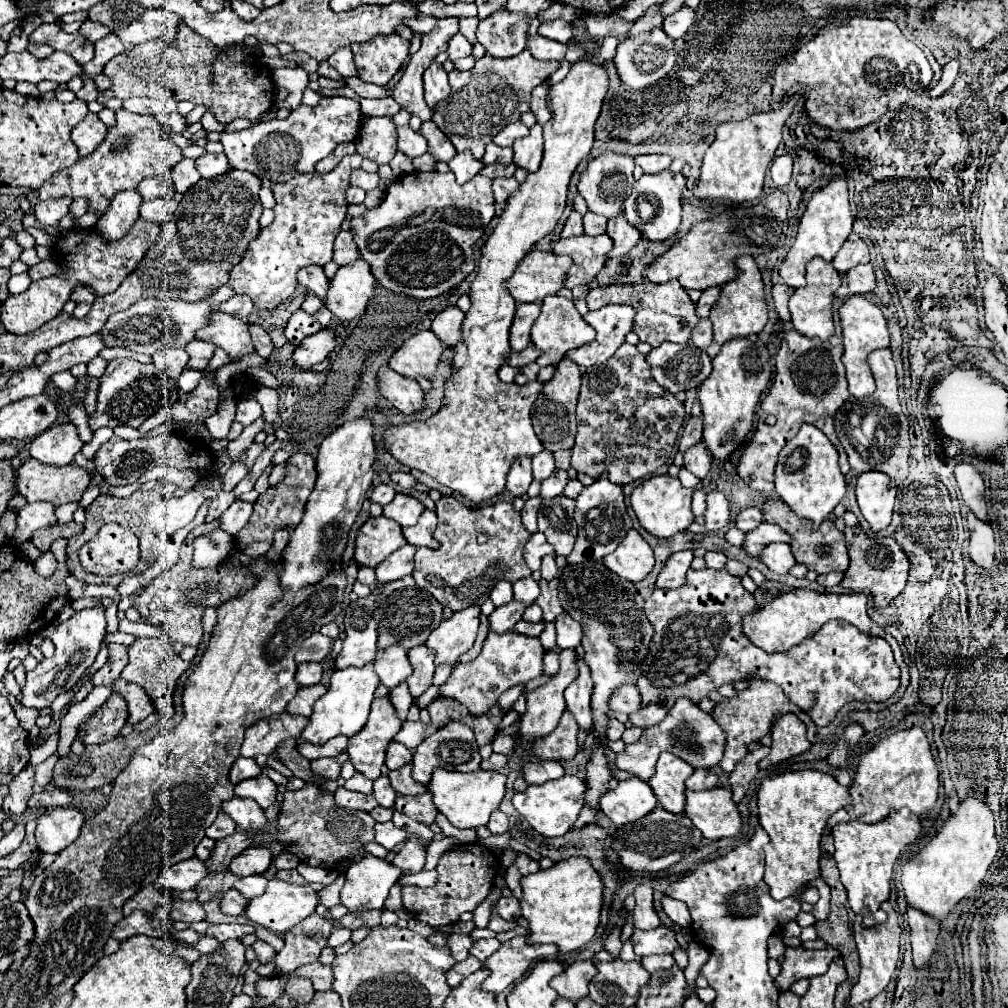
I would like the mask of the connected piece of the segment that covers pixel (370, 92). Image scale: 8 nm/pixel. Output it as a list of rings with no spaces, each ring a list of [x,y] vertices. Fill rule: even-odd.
[[[350,78],[346,80],[348,88],[352,88],[360,98],[384,98],[386,96],[386,88],[376,86],[376,84],[366,84],[360,78]]]

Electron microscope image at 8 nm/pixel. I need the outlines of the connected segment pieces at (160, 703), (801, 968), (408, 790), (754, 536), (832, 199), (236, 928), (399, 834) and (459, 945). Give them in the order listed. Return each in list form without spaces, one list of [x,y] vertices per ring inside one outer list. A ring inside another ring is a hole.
[[[136,638],[136,642],[128,650],[130,662],[122,670],[122,678],[140,684],[152,698],[154,706],[160,710],[160,718],[172,718],[174,714],[174,690],[180,674],[188,670],[190,662],[184,662],[166,638]]]
[[[786,948],[784,964],[780,976],[774,980],[778,990],[790,990],[790,986],[800,978],[812,978],[824,974],[834,960],[832,950],[804,950],[804,948]]]
[[[406,764],[406,766],[398,768],[398,770],[388,772],[388,778],[390,778],[392,788],[398,794],[422,794],[422,792],[426,792],[426,786],[414,782],[410,774],[412,774],[412,764]]]
[[[762,522],[758,528],[754,528],[754,532],[746,534],[746,542],[742,548],[750,556],[760,556],[760,552],[772,542],[792,542],[792,540],[782,528],[776,528],[774,524],[768,524],[768,522]]]
[[[832,180],[828,186],[814,192],[810,202],[806,204],[806,210],[800,218],[796,242],[778,268],[784,284],[788,284],[792,288],[802,288],[806,262],[810,262],[814,256],[822,256],[822,258],[826,256],[826,262],[832,262],[832,258],[842,248],[842,244],[846,242],[850,232],[852,232],[852,214],[850,214],[850,206],[848,206],[848,184],[846,184],[846,180]]]
[[[212,924],[208,928],[208,934],[214,936],[220,942],[226,940],[242,940],[248,934],[254,934],[254,926],[246,926],[246,924]]]
[[[384,822],[384,824],[376,824],[374,826],[376,830],[376,842],[382,844],[386,850],[392,850],[398,842],[402,842],[408,832],[406,830],[400,830],[394,826],[394,822]]]
[[[450,934],[448,936],[448,946],[452,948],[452,956],[456,958],[456,962],[462,962],[468,958],[472,944],[474,940],[470,938],[470,934]]]

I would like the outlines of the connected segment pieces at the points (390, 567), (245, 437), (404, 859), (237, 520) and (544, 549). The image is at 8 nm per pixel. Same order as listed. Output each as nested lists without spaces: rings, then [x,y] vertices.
[[[404,544],[396,552],[392,552],[376,568],[378,582],[386,584],[386,582],[394,582],[394,580],[400,580],[400,578],[412,574],[414,572],[414,554],[416,554],[416,546],[412,546],[412,544]]]
[[[258,418],[258,420],[254,420],[250,426],[244,426],[244,432],[242,432],[234,442],[230,442],[230,446],[228,446],[228,456],[230,456],[230,458],[238,458],[240,452],[244,452],[244,450],[254,442],[254,436],[256,436],[260,430],[264,430],[264,418]]]
[[[406,840],[404,848],[396,854],[396,858],[392,860],[392,864],[396,868],[402,868],[404,872],[410,872],[410,874],[416,874],[424,868],[424,858],[426,858],[426,850],[422,844],[418,842],[412,842],[412,840]]]
[[[238,498],[238,500],[220,516],[222,530],[226,530],[228,534],[236,534],[236,532],[248,522],[250,514],[252,514],[252,504]]]
[[[540,532],[532,534],[530,540],[528,540],[526,546],[524,546],[524,560],[526,560],[528,568],[538,570],[538,568],[540,568],[540,560],[542,560],[546,554],[554,554],[554,548],[546,542],[546,538],[544,538]]]

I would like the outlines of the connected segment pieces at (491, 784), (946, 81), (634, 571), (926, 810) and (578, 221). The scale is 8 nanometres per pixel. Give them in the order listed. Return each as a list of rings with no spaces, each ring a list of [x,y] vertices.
[[[434,770],[434,776],[430,780],[428,790],[434,796],[434,804],[440,814],[444,814],[452,826],[456,828],[478,828],[486,826],[490,820],[490,814],[498,810],[502,798],[504,798],[504,788],[506,776],[500,772],[486,772],[486,770],[474,770],[474,772],[450,772],[450,770]]]
[[[950,60],[950,62],[944,66],[944,72],[942,72],[940,82],[938,82],[938,84],[934,84],[934,86],[930,88],[930,94],[942,94],[942,92],[946,92],[946,90],[954,84],[958,70],[960,70],[960,63],[958,60]]]
[[[630,530],[618,548],[604,558],[604,564],[618,576],[640,582],[654,568],[654,552],[636,530]]]
[[[912,726],[880,740],[870,752],[860,756],[854,782],[848,790],[852,802],[828,819],[821,838],[822,853],[834,854],[833,837],[828,829],[838,822],[858,820],[864,824],[876,824],[886,820],[890,816],[890,810],[900,810],[904,806],[918,818],[926,818],[938,800],[938,786],[938,768],[920,726]]]
[[[574,210],[574,212],[570,214],[570,218],[566,220],[566,224],[564,224],[564,230],[562,230],[560,238],[580,236],[580,234],[584,234],[584,228],[582,228],[582,216],[580,216],[580,214]]]

